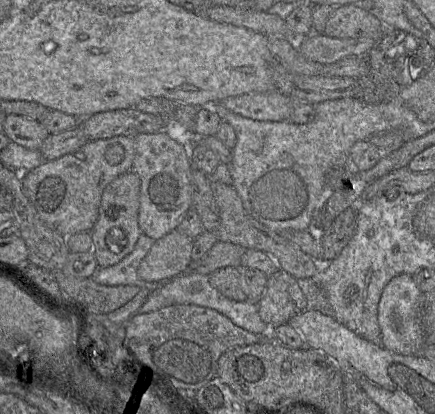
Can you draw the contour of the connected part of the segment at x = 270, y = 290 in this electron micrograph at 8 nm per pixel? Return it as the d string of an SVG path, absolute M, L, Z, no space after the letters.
M280 268L268 276L264 294L257 305L261 319L270 328L287 324L293 316L309 310L299 281Z

